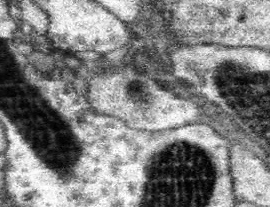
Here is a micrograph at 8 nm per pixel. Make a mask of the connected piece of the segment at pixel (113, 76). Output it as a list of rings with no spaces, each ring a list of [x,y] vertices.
[[[126,65],[124,72],[99,75],[88,80],[87,99],[97,112],[114,115],[140,130],[161,131],[181,127],[200,120],[201,108],[191,100],[176,96],[164,88],[159,81],[144,76],[137,65]]]

